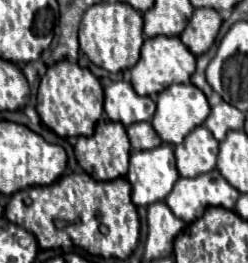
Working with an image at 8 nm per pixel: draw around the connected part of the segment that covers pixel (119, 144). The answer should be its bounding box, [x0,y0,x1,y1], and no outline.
[75,121,129,181]

